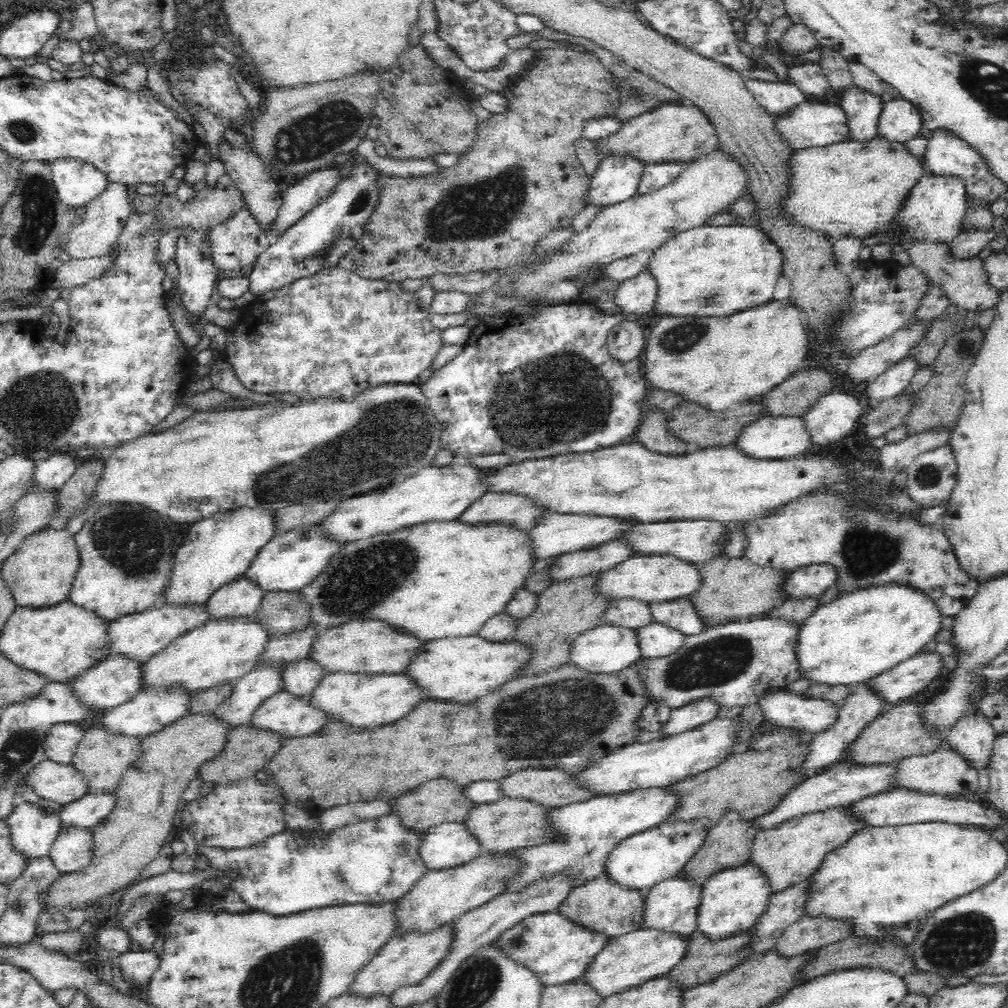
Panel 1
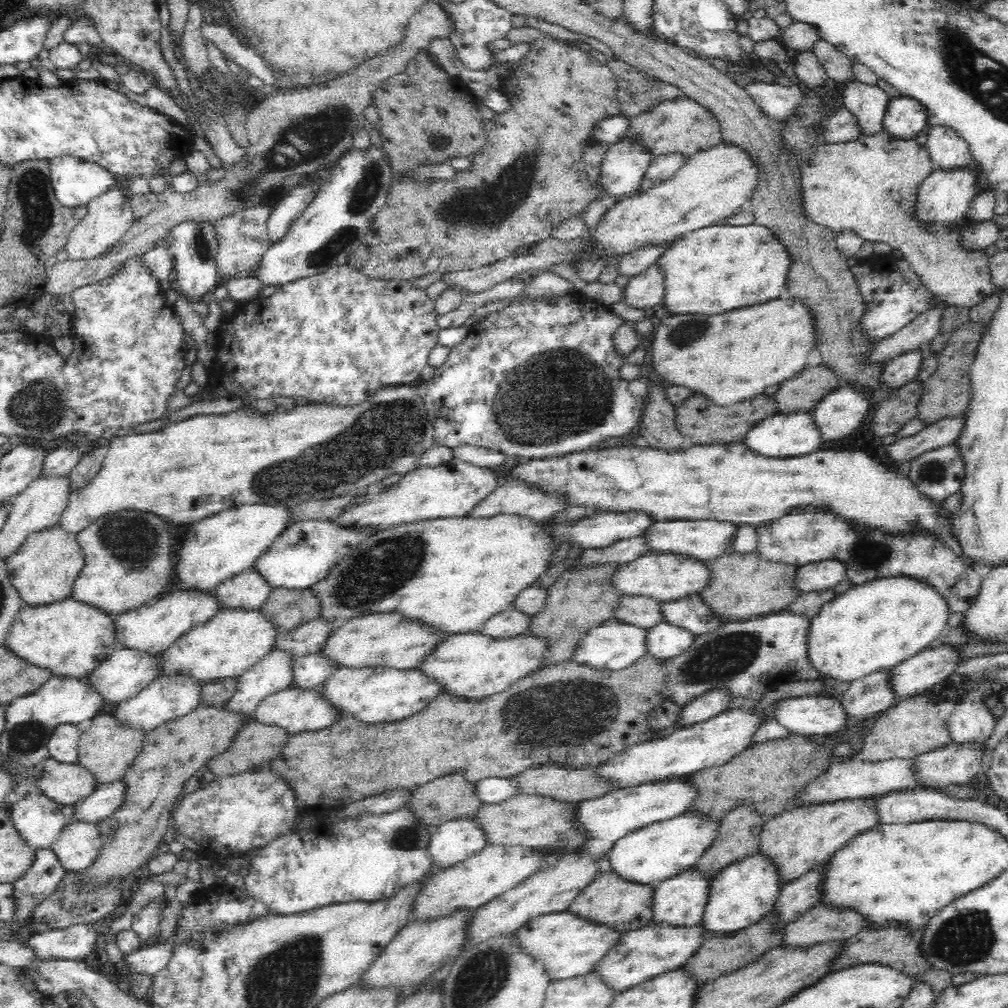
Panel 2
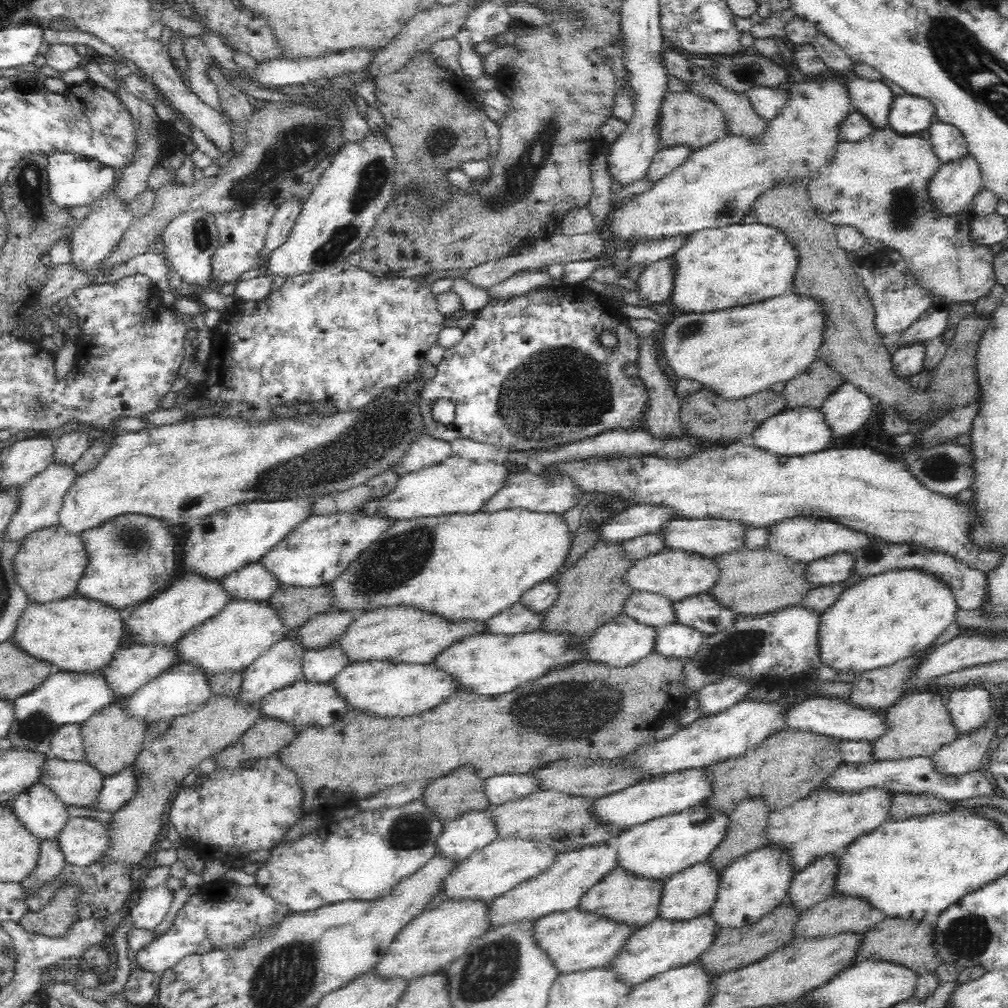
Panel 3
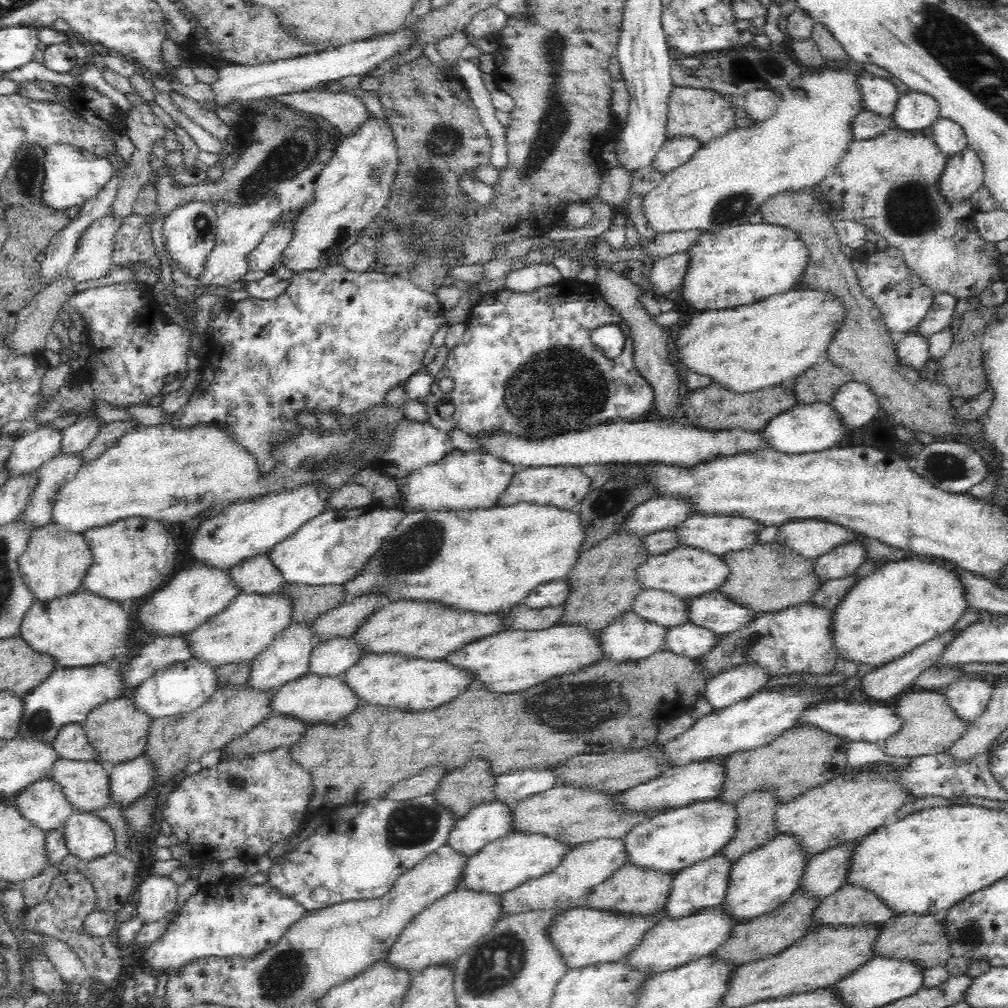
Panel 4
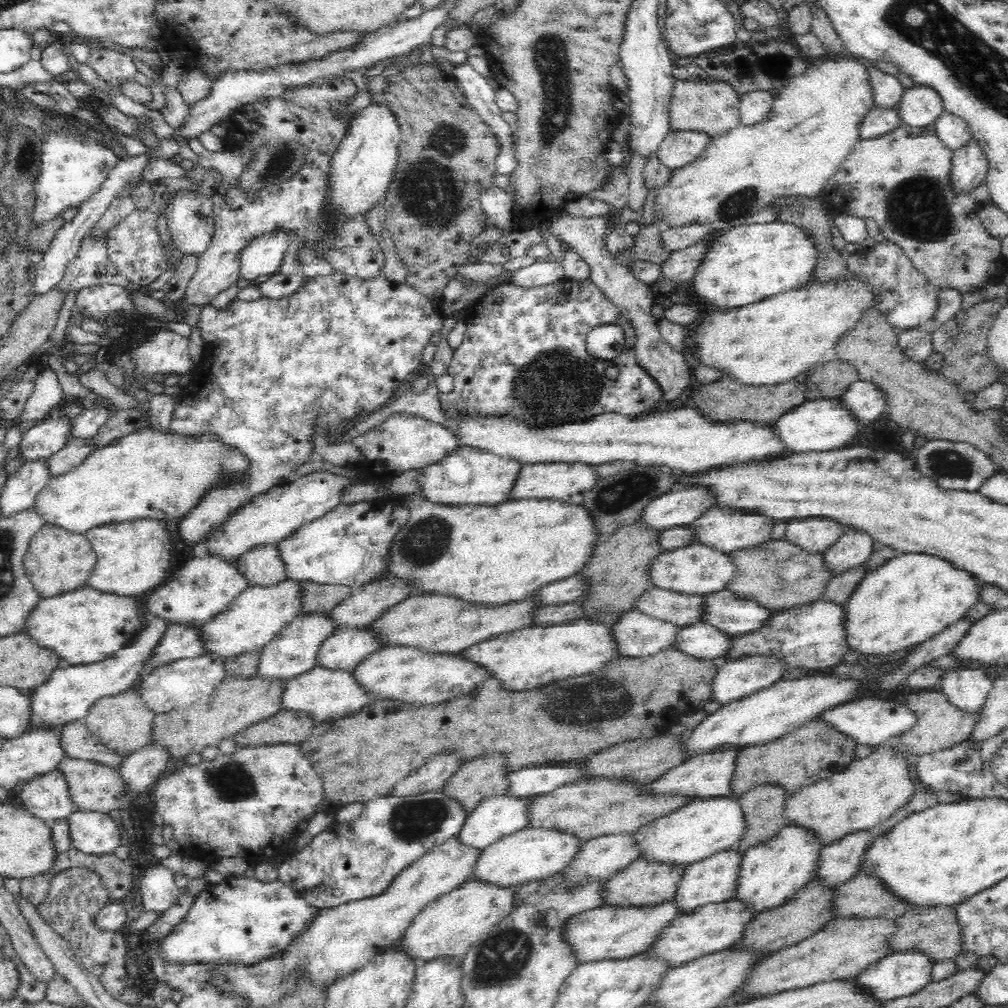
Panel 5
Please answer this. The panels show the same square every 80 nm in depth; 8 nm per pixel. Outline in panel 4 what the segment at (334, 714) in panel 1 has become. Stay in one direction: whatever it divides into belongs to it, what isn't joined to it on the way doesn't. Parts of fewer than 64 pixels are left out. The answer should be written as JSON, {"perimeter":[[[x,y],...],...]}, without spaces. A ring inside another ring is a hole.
{"perimeter":[[[402,651],[366,653],[354,666],[343,673],[348,685],[355,690],[361,704],[392,705],[406,711],[423,711],[451,702],[467,692],[476,679],[474,671],[454,665],[448,659],[410,657]]]}

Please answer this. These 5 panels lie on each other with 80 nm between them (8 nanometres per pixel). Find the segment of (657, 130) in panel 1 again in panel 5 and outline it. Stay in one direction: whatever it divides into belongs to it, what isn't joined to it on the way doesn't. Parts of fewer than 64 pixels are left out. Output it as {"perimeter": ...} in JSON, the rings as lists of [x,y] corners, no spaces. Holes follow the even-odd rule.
{"perimeter":[[[676,79],[670,102],[670,129],[704,132],[711,138],[726,134],[731,128],[741,124],[739,96],[736,88],[726,80]]]}

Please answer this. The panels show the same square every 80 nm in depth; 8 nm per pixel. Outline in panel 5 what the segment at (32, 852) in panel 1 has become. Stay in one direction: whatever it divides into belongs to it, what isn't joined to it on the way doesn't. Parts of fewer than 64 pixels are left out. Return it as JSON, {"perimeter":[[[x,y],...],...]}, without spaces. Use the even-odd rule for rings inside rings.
{"perimeter":[[[60,768],[28,779],[22,784],[19,797],[24,809],[49,824],[70,816],[75,810],[66,775]]]}

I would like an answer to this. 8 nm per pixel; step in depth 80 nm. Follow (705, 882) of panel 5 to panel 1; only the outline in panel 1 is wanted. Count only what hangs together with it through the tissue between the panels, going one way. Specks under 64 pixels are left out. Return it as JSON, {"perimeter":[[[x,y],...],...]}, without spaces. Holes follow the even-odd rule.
{"perimeter":[[[678,875],[655,884],[646,893],[646,910],[642,928],[676,931],[683,935],[691,935],[698,929],[698,910],[702,902],[702,885],[699,882]]]}

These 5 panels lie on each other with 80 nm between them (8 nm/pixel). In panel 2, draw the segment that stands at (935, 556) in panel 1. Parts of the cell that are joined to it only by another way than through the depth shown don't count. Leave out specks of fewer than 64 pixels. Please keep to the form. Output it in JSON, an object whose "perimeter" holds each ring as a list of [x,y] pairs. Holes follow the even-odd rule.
{"perimeter":[[[804,508],[804,511],[801,512],[792,510],[790,514],[782,516],[778,520],[772,520],[764,526],[756,527],[756,534],[758,535],[758,546],[756,546],[755,552],[762,555],[763,558],[794,564],[799,568],[824,560],[843,560],[847,564],[846,579],[852,583],[852,586],[858,586],[876,578],[888,578],[888,576],[913,576],[913,578],[928,582],[941,592],[946,597],[951,612],[954,613],[964,614],[971,608],[976,596],[980,593],[983,582],[983,575],[976,573],[958,550],[953,550],[950,545],[944,546],[941,542],[933,540],[931,536],[917,536],[917,534],[887,536],[878,530],[867,530],[861,526],[850,525],[831,512],[821,512],[815,508]]]}

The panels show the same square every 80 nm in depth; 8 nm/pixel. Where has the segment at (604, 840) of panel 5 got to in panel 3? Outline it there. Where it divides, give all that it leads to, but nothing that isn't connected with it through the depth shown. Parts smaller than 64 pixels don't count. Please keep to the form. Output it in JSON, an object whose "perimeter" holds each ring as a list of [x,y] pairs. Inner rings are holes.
{"perimeter":[[[604,841],[559,853],[554,864],[544,874],[529,878],[490,902],[490,928],[525,918],[538,919],[553,912],[578,907],[586,891],[616,867],[618,867],[618,844],[615,841]]]}

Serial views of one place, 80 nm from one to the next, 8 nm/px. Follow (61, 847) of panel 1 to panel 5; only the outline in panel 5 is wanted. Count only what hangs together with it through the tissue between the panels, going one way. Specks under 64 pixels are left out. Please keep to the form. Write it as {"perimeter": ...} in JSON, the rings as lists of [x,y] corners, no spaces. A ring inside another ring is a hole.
{"perimeter":[[[74,810],[70,816],[72,846],[84,852],[108,855],[122,845],[122,828],[108,813]]]}

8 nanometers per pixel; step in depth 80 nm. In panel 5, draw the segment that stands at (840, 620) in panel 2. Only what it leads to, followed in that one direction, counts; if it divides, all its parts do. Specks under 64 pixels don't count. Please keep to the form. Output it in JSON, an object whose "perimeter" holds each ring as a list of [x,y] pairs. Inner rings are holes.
{"perimeter":[[[896,554],[895,558],[870,571],[850,596],[846,605],[848,648],[863,656],[888,656],[899,650],[916,647],[942,630],[962,620],[976,606],[983,583],[972,573],[953,566],[947,559],[932,554]]]}

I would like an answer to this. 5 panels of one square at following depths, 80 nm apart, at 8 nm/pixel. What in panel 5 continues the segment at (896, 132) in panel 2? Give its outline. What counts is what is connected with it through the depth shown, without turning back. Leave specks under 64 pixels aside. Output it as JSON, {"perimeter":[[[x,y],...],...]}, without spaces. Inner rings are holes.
{"perimeter":[[[914,85],[903,93],[897,107],[902,124],[926,127],[934,123],[945,110],[940,93],[930,86]]]}

